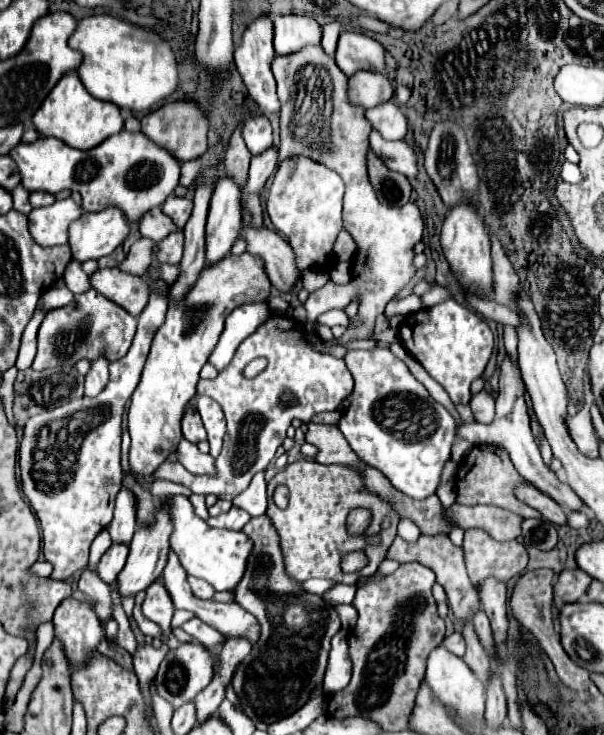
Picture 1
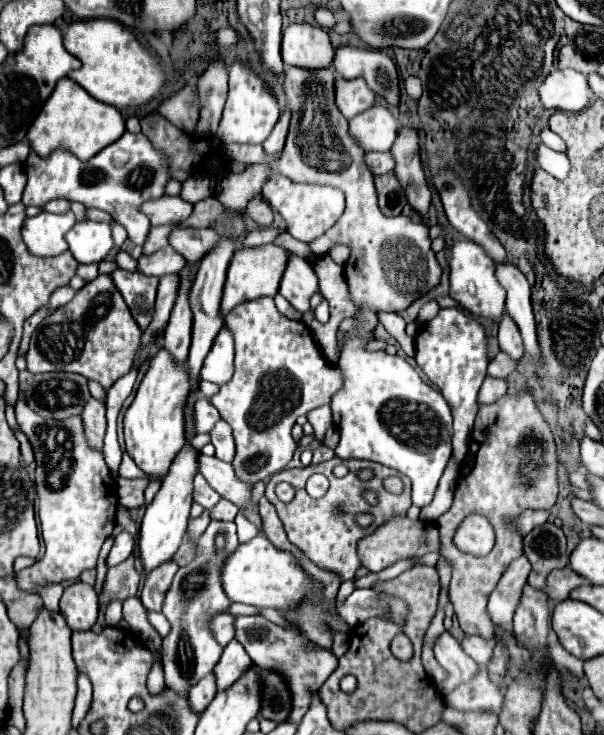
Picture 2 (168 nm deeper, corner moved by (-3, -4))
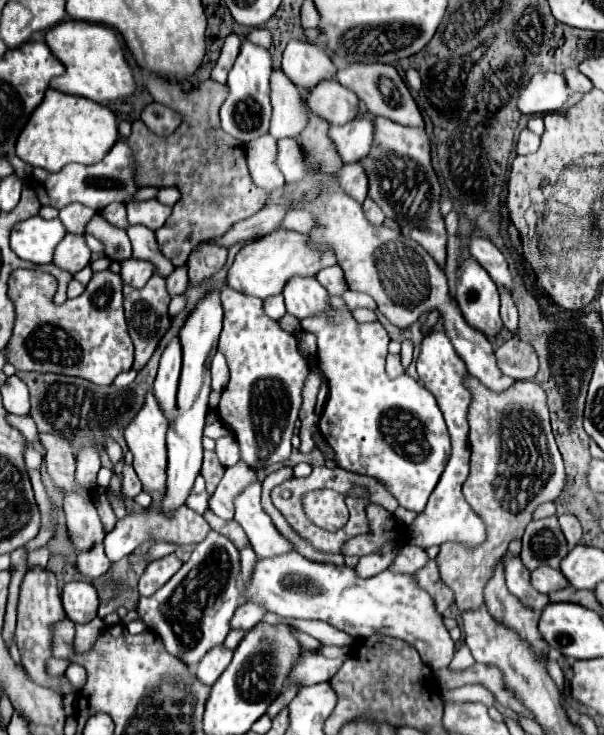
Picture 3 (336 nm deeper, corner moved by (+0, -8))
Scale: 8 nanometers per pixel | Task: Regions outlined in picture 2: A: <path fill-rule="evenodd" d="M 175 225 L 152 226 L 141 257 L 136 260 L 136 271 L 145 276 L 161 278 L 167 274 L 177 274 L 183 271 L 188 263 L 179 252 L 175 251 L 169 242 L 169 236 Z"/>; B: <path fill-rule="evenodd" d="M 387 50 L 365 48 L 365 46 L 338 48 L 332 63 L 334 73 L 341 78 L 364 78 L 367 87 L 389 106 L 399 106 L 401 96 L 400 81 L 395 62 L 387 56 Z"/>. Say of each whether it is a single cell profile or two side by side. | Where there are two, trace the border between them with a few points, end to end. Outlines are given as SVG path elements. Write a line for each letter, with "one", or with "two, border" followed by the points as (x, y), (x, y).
A: two, border (169, 245), (152, 253), (142, 254)
B: one

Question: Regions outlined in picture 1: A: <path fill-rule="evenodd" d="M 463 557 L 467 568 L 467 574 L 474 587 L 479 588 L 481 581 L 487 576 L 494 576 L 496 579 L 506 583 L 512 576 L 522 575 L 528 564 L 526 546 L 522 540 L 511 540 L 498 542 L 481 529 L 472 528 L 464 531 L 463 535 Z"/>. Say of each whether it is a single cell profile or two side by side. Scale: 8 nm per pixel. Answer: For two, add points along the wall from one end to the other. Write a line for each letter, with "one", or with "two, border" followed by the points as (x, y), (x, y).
A: one

